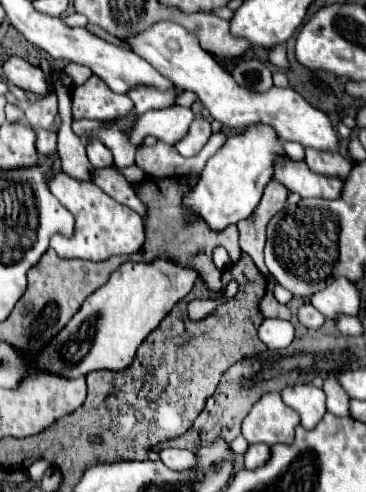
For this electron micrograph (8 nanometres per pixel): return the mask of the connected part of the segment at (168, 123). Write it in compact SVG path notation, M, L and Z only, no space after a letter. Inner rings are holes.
M169 107L169 109L151 109L135 119L127 131L131 145L141 145L147 135L157 137L163 143L177 143L181 135L189 129L189 123L195 119L189 107Z

